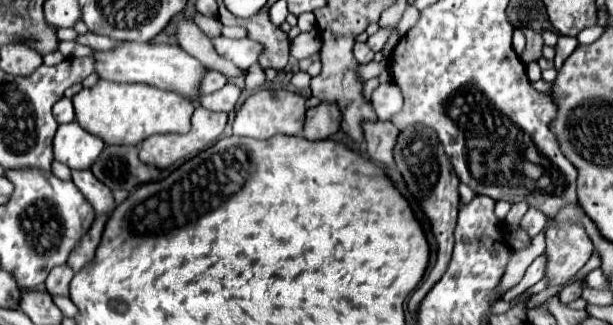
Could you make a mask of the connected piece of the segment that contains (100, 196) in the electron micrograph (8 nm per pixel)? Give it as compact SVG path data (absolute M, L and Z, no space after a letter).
M73 169L71 179L77 185L77 189L85 195L85 199L93 205L95 213L97 211L105 211L105 213L113 211L115 203L113 203L111 191L101 181L97 181L89 169L85 169L85 171L75 171Z

